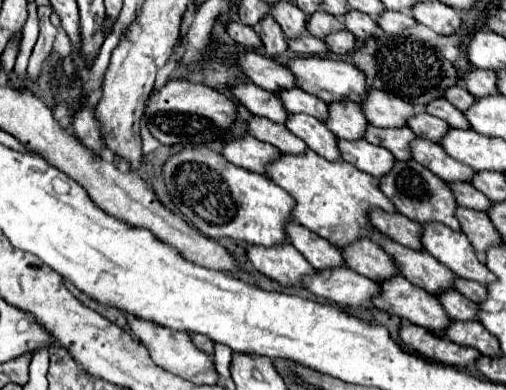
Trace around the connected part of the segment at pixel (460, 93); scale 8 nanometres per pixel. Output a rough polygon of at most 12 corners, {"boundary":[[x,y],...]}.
{"boundary":[[463,86],[447,90],[445,96],[461,112],[467,112],[475,104]]}

